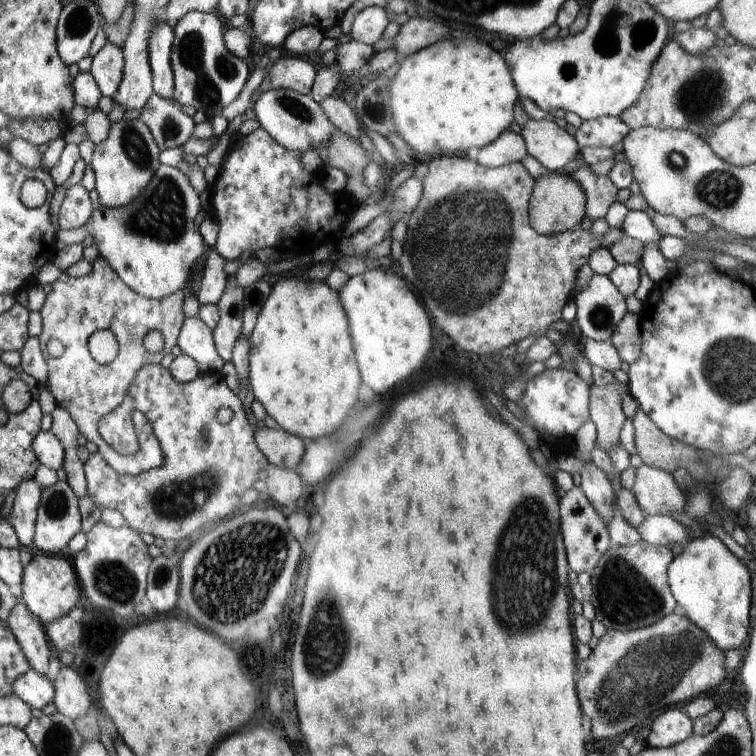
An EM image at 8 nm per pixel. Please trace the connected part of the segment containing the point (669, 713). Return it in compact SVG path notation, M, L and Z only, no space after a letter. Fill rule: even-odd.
M678 708L665 709L653 719L647 744L654 748L668 748L685 741L693 734L693 720Z

